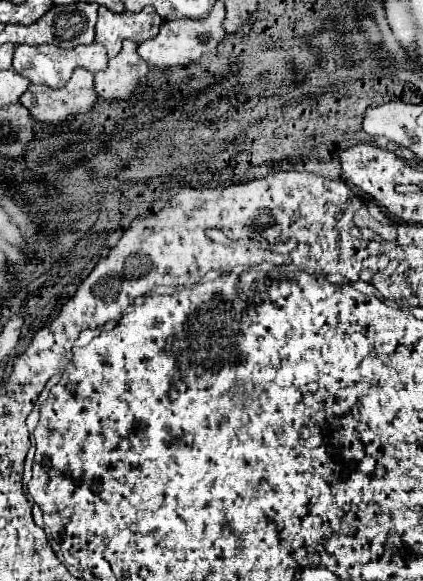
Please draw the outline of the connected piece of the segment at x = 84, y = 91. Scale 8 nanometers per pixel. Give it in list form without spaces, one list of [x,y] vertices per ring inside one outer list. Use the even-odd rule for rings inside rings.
[[[76,69],[72,79],[60,89],[30,85],[30,89],[20,97],[20,103],[36,121],[60,125],[64,121],[72,121],[80,113],[88,113],[96,99],[94,73]]]

